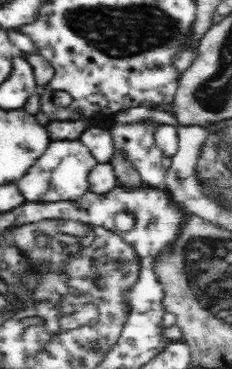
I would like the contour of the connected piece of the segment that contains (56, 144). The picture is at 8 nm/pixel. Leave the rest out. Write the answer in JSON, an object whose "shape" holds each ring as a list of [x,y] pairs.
{"shape":[[[81,139],[51,140],[46,151],[32,164],[28,173],[20,181],[16,181],[16,185],[26,201],[76,201],[84,193],[88,193],[88,176],[98,164],[99,161]]]}

